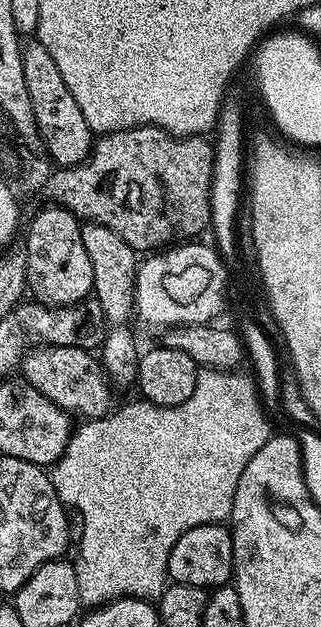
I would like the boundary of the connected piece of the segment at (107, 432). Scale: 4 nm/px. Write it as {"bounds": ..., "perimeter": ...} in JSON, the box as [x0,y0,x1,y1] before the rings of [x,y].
{"bounds":[49,367,273,606],"perimeter":[[[204,367],[197,378],[197,386],[193,386],[193,394],[185,398],[177,406],[157,406],[149,400],[136,398],[132,404],[124,408],[116,407],[110,414],[88,419],[74,429],[71,441],[65,446],[65,454],[59,461],[50,465],[49,475],[57,490],[59,500],[68,509],[74,510],[83,518],[83,537],[77,541],[79,557],[74,557],[73,563],[77,574],[79,599],[84,605],[98,606],[121,596],[138,596],[140,598],[155,598],[162,593],[168,583],[167,563],[173,546],[177,546],[177,538],[185,534],[185,530],[193,530],[193,526],[202,524],[218,524],[226,521],[233,510],[233,494],[237,490],[237,482],[241,482],[241,474],[245,474],[245,466],[249,466],[249,458],[265,446],[265,442],[273,435],[271,424],[267,421],[268,409],[260,399],[259,389],[250,375],[242,376],[239,370],[224,370],[221,368]]]}

